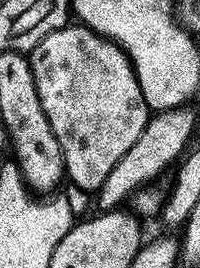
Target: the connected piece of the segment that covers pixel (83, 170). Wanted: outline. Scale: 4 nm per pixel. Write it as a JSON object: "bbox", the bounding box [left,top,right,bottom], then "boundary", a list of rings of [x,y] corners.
{"bbox":[30,26,152,194],"boundary":[[[67,26],[58,32],[48,34],[48,38],[44,38],[44,42],[40,42],[40,46],[36,46],[36,50],[30,56],[30,65],[36,78],[36,90],[40,90],[40,102],[44,106],[44,114],[48,114],[48,122],[52,122],[52,130],[60,142],[62,153],[66,159],[66,174],[69,183],[74,183],[82,192],[97,194],[104,186],[104,182],[108,181],[108,176],[112,174],[112,170],[120,165],[120,160],[128,154],[128,150],[132,150],[132,146],[136,146],[136,142],[140,142],[140,134],[144,134],[144,130],[149,126],[152,113],[146,105],[146,99],[140,88],[138,75],[134,72],[134,64],[130,61],[129,56],[126,55],[125,50],[115,44],[113,40],[108,40],[105,36],[97,36],[95,32],[91,32],[85,26],[74,27]]]}

